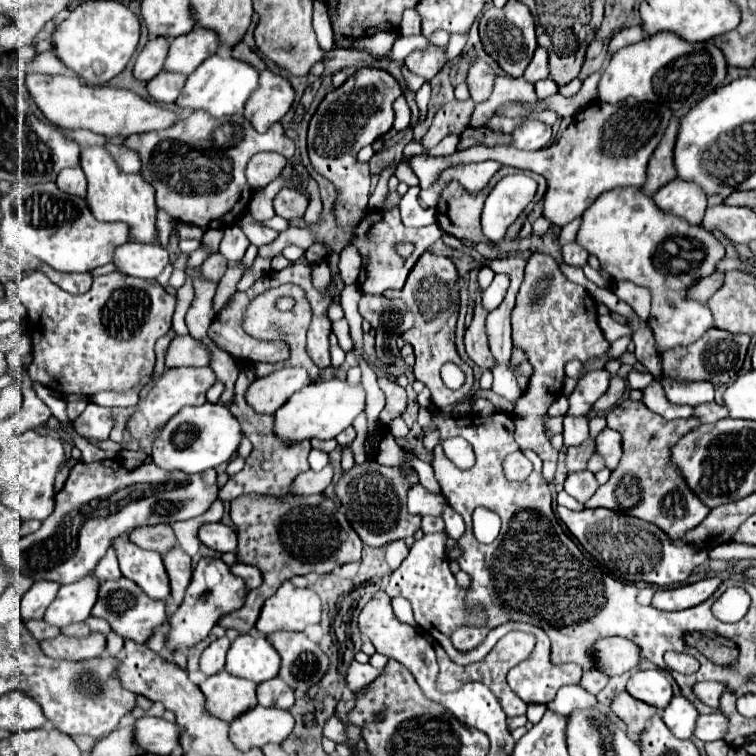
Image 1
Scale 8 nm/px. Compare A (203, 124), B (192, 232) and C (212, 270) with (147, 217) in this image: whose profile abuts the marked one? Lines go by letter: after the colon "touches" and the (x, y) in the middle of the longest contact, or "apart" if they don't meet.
A: touches (153, 188)
B: apart
C: apart

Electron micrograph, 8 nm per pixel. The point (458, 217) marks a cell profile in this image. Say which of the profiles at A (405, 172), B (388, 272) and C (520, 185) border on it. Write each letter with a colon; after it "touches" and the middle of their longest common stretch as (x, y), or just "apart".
A: apart
B: touches (440, 227)
C: touches (484, 203)

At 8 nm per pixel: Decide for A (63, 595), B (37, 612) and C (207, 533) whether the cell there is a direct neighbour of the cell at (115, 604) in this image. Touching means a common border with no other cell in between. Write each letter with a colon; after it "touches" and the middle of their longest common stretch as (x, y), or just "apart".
A: touches (96, 598)
B: apart
C: apart

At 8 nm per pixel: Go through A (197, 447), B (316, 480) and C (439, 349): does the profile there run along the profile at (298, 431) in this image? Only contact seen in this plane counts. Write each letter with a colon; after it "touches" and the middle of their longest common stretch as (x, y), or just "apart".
A: apart
B: apart
C: apart

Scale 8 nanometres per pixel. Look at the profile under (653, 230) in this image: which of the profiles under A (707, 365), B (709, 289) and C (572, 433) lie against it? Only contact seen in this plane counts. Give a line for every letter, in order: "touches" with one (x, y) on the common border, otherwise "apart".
A: touches (690, 344)
B: touches (696, 284)
C: apart

